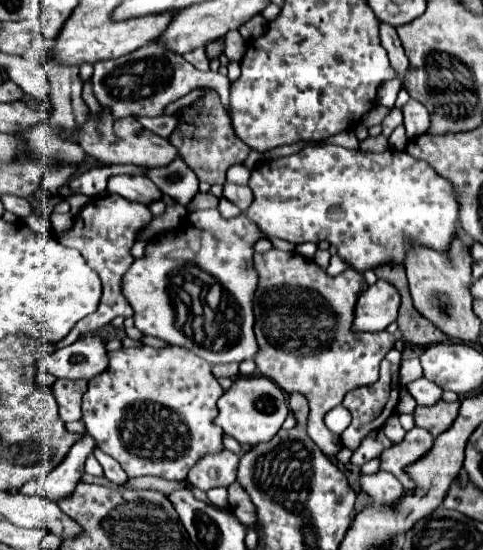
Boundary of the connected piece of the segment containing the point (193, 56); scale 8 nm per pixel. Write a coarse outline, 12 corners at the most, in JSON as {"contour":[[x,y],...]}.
{"contour":[[195,49],[183,55],[201,71],[209,69],[205,51]]}

